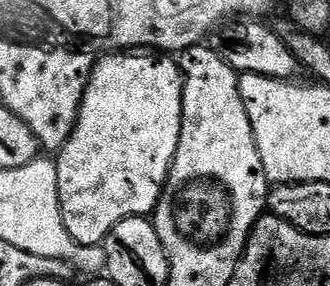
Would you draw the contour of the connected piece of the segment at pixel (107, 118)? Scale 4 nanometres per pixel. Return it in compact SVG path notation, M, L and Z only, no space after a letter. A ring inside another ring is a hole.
M105 55L93 66L93 74L89 77L87 91L83 95L81 110L77 116L75 127L67 139L67 143L56 154L57 178L59 179L59 207L63 215L63 223L67 231L71 231L71 239L80 245L101 245L107 235L115 227L115 223L123 223L128 217L149 217L153 208L159 203L161 192L165 190L165 180L169 174L171 163L175 159L175 151L179 147L181 134L181 108L183 107L183 78L180 64L172 56L167 55L164 61L133 60L119 56L116 60Z

